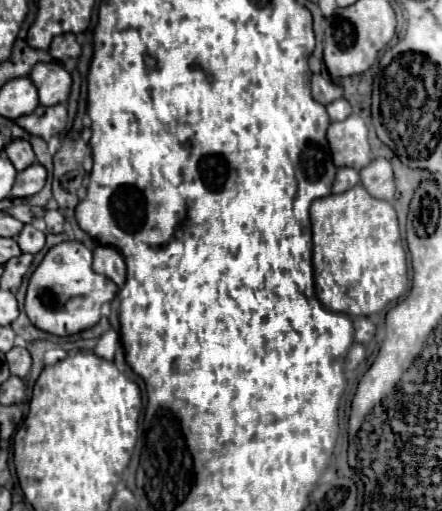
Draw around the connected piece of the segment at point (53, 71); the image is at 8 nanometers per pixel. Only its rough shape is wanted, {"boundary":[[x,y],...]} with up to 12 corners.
{"boundary":[[57,63],[29,73],[41,105],[65,103],[71,75]]}

